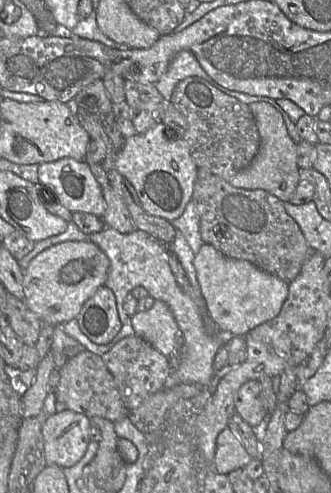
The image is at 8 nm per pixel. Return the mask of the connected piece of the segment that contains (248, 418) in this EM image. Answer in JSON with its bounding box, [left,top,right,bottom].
[235,380,267,427]

